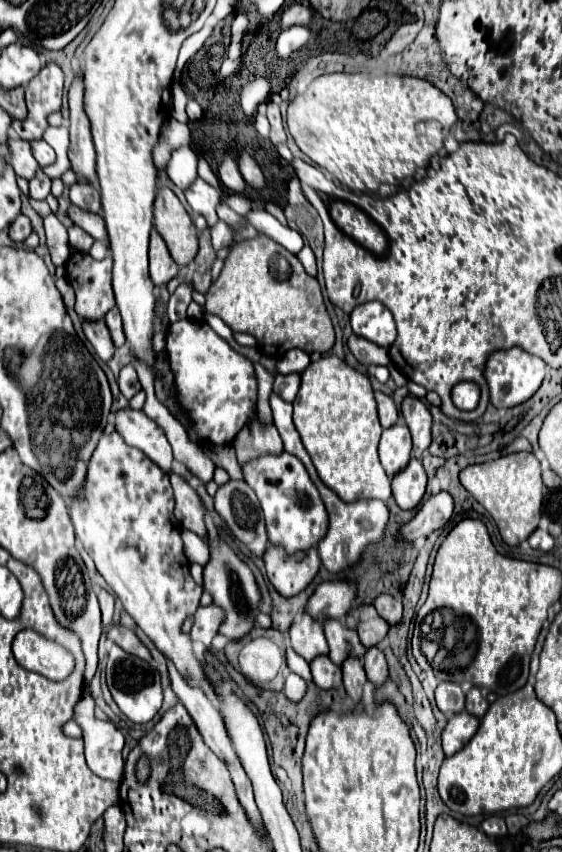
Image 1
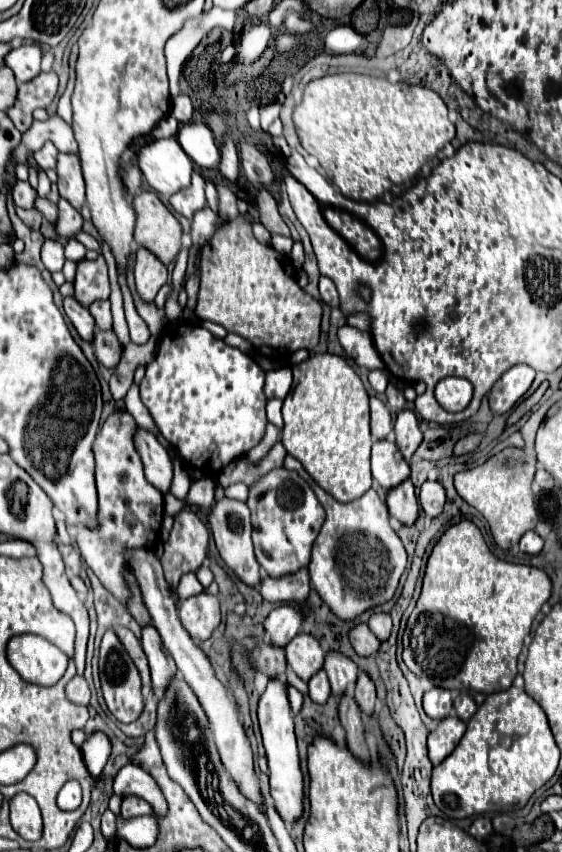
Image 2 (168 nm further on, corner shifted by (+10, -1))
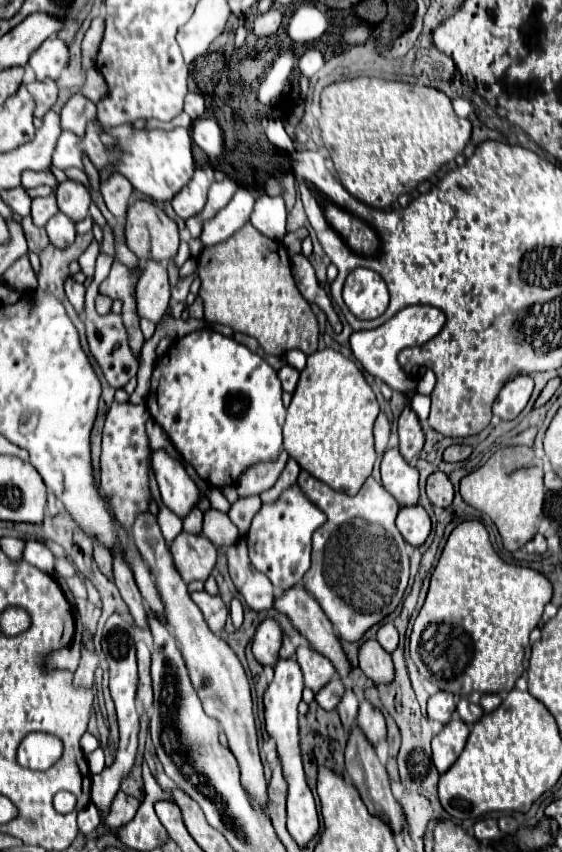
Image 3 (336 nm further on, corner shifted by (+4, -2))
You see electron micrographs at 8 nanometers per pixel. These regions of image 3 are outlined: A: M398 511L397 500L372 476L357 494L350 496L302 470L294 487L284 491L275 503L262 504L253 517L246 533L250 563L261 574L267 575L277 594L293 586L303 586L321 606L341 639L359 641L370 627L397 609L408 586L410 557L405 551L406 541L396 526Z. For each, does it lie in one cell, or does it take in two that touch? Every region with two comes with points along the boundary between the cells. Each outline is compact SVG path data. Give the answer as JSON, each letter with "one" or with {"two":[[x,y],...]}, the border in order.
{"A":{"two":[[297,484],[325,516],[324,522],[311,535],[310,564],[301,584]]}}

